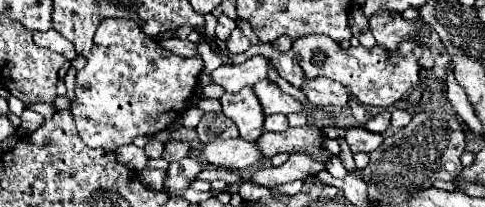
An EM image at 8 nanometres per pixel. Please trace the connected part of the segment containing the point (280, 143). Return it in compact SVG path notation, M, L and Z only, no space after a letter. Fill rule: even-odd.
M305 125L305 127L297 127L297 129L287 129L283 133L263 133L259 137L257 145L259 145L259 149L261 149L261 153L265 157L273 157L277 153L309 153L309 155L317 155L317 153L323 151L323 145L321 145L323 137L325 137L323 129Z

